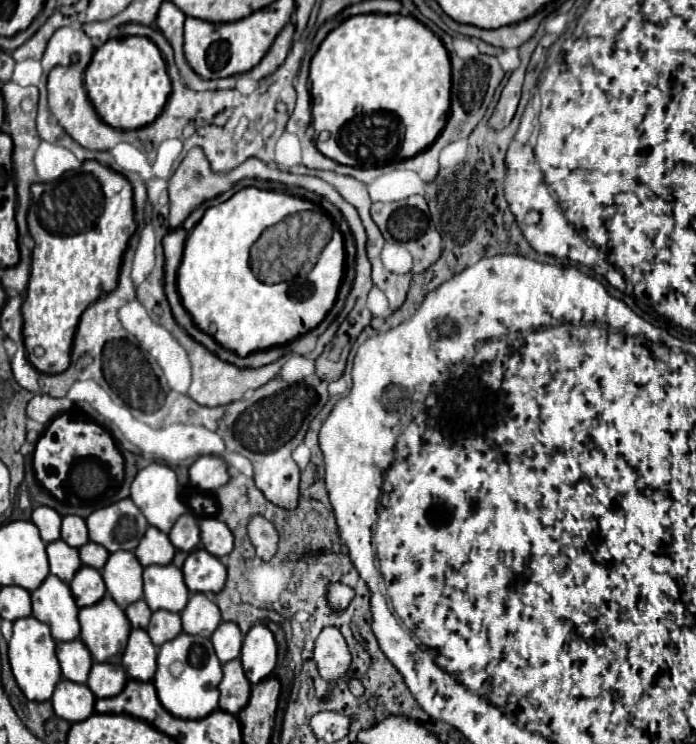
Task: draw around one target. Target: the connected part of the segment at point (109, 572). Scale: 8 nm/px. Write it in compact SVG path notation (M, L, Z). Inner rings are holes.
M115 551L101 575L107 585L107 593L123 609L143 597L143 565L133 551Z

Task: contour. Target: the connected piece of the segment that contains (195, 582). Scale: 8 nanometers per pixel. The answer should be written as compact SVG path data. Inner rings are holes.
M195 549L185 559L183 575L191 593L219 593L225 585L227 569L209 551Z

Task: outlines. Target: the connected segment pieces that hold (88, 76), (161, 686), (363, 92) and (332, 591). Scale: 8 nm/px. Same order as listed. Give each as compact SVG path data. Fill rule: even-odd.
M115 37L99 47L85 71L85 87L99 117L115 129L141 129L153 123L171 93L161 51L147 37Z
M179 633L175 639L163 643L159 647L159 657L157 657L157 673L153 677L153 683L157 687L159 701L171 715L179 715L181 719L201 719L207 717L211 711L219 707L219 681L223 679L221 671L221 661L215 655L213 643L207 637L199 635L189 635L189 633ZM179 661L185 663L185 669L179 675L173 675L171 665Z
M369 13L345 19L313 55L309 79L315 141L323 129L331 131L331 139L325 143L317 141L317 149L325 157L349 167L383 167L419 155L439 137L451 109L449 51L431 29L409 15Z
M331 583L329 585L329 591L327 591L327 599L331 603L331 607L335 609L345 609L351 599L355 597L355 591L343 583Z

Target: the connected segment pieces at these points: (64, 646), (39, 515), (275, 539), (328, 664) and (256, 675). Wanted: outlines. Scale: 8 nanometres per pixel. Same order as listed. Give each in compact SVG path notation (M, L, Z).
M81 639L59 641L57 643L57 659L63 671L63 677L73 683L85 683L93 665L91 653Z
M37 507L33 511L33 523L39 527L41 539L45 543L57 541L61 535L61 515L51 507Z
M255 515L249 521L249 539L251 539L253 547L257 549L257 555L263 561L269 561L275 555L277 543L279 543L279 535L277 535L275 525L271 521L267 521L265 517Z
M325 627L315 641L315 663L325 681L337 681L337 677L345 677L349 671L351 655L347 651L347 643L337 627Z
M253 625L249 629L243 641L241 661L251 683L259 683L271 675L277 663L277 643L267 625Z

